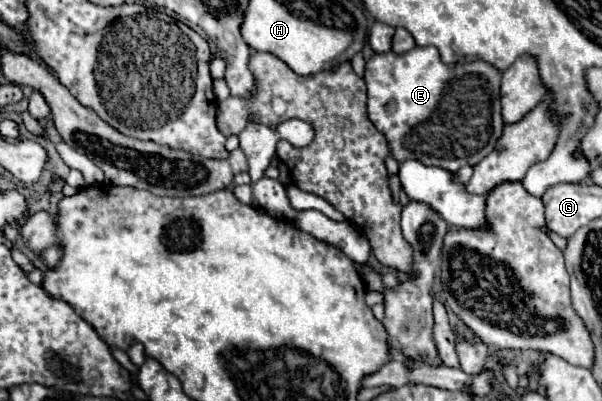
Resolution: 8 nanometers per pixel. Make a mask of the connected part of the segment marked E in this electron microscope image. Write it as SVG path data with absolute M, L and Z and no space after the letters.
M434 46L414 48L410 54L374 54L366 62L366 88L368 88L368 114L378 132L388 140L390 152L398 162L418 160L426 166L436 166L456 172L462 166L476 166L490 150L494 150L502 134L502 116L498 102L500 70L478 60L472 64L444 64Z

